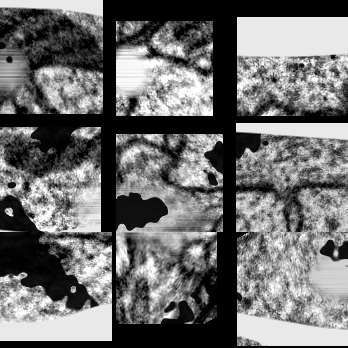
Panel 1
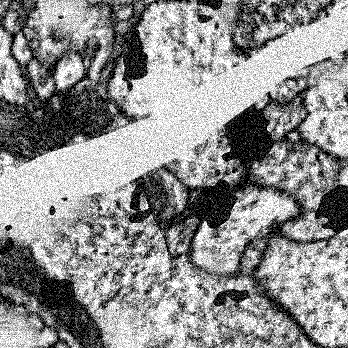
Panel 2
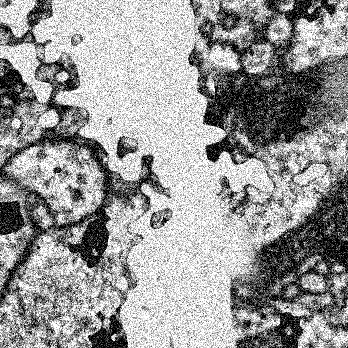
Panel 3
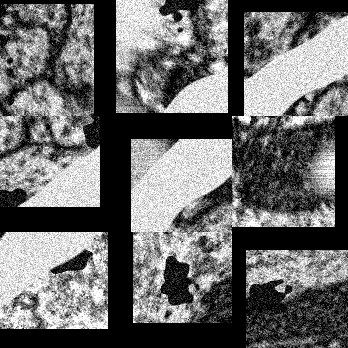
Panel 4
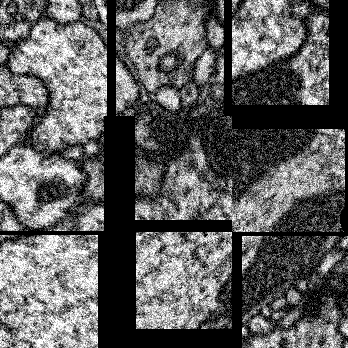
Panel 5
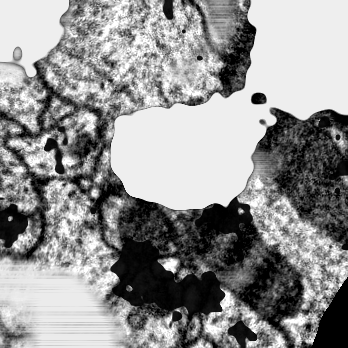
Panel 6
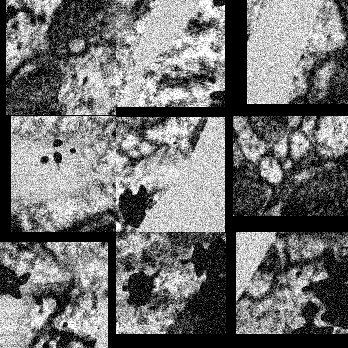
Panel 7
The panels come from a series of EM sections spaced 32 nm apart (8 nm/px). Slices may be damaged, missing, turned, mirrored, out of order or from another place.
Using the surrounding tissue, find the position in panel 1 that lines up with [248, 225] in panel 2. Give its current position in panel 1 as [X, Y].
[192, 160]

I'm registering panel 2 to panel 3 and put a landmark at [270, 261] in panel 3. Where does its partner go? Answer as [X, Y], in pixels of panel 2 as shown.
[78, 317]

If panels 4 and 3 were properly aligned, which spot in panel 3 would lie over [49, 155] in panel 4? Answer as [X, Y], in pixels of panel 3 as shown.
[58, 240]

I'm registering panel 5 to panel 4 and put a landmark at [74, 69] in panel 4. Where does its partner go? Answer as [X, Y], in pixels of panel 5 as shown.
[61, 131]

